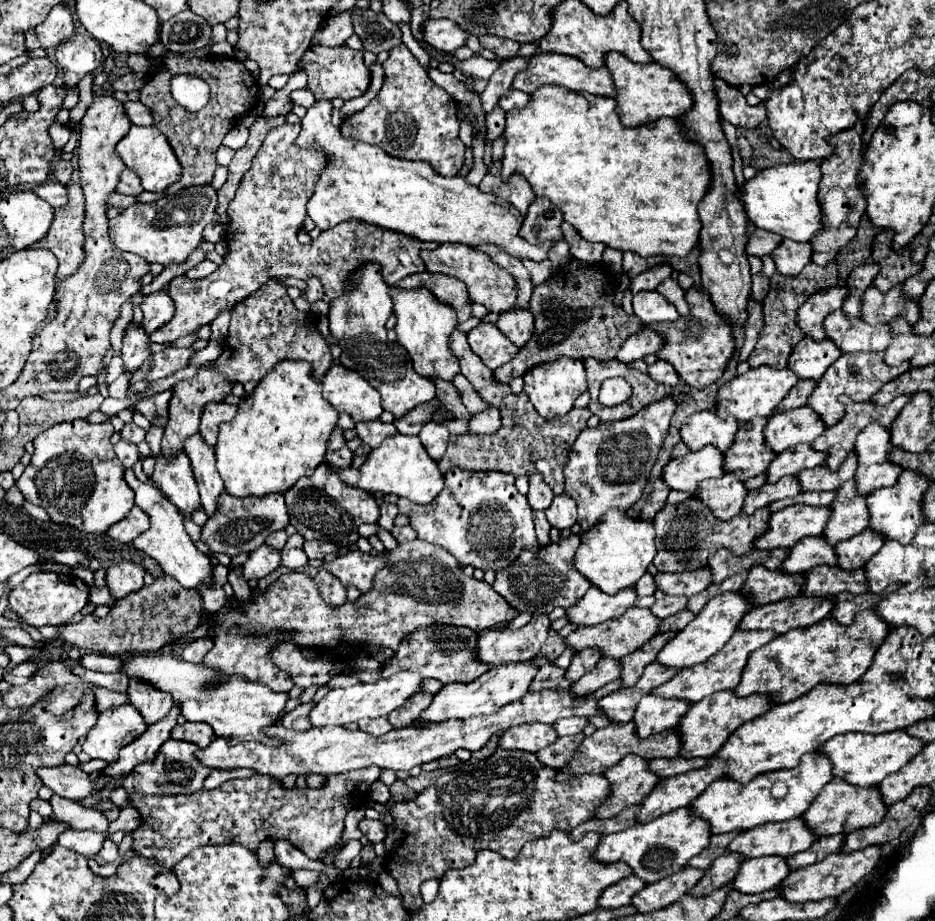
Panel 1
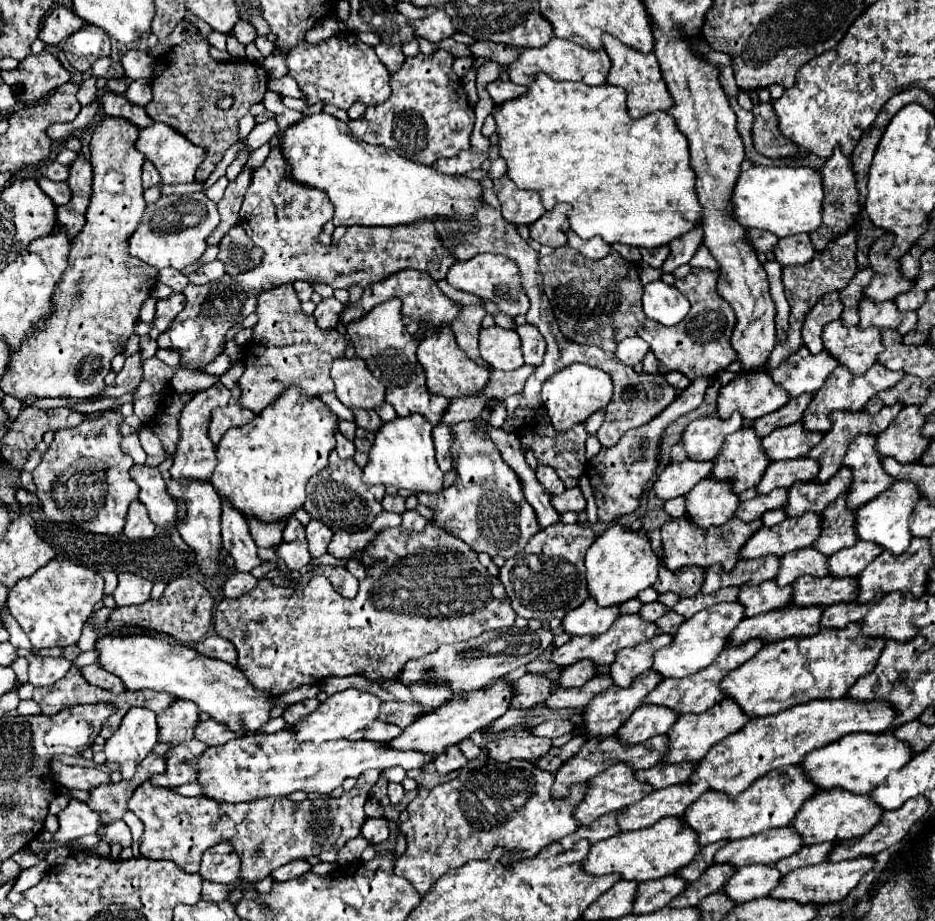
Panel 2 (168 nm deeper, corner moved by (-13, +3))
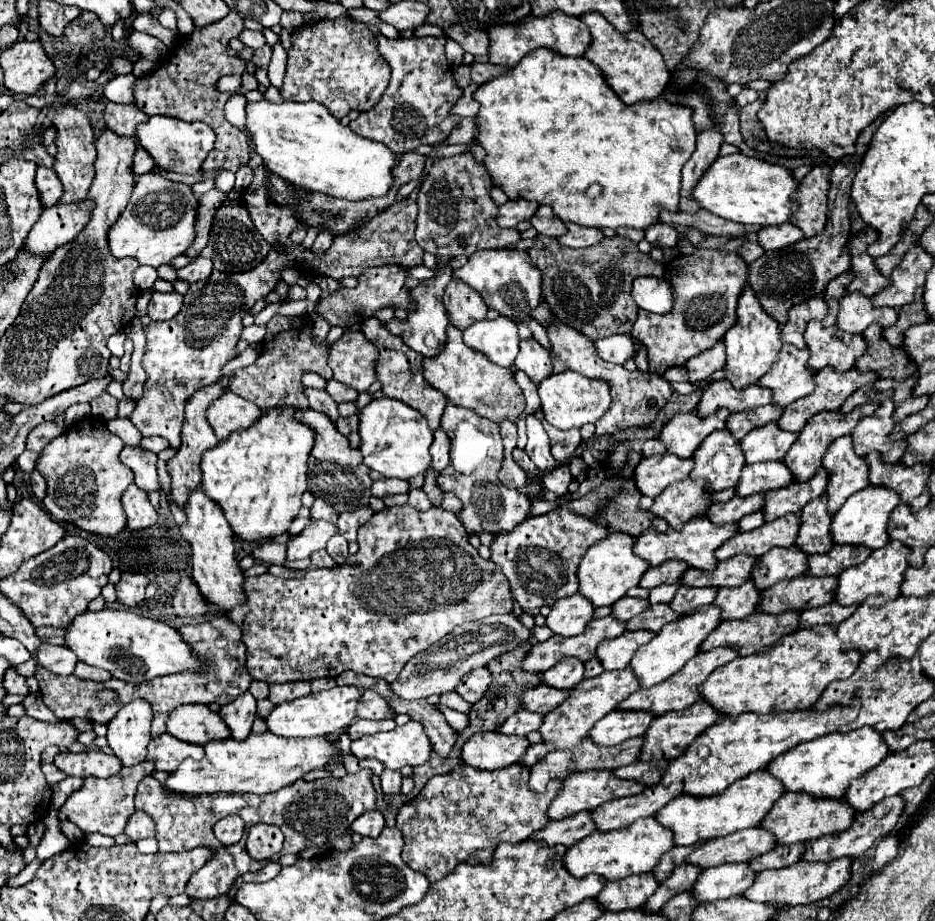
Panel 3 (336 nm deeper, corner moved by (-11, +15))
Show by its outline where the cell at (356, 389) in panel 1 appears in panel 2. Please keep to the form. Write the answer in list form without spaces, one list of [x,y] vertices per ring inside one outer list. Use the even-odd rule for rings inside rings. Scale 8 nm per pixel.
[[[339,357],[333,361],[331,379],[339,401],[349,409],[375,409],[385,401],[385,385],[371,375],[359,357]]]

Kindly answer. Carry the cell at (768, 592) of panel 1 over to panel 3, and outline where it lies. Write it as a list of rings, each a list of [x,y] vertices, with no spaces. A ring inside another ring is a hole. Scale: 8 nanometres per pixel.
[[[753,579],[745,581],[739,587],[723,587],[717,593],[715,605],[723,609],[723,619],[745,619],[747,615],[755,613],[759,607],[761,591],[751,583]]]

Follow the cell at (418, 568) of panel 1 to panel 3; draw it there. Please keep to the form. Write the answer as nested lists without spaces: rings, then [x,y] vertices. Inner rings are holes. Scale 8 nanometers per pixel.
[[[409,505],[383,509],[383,511],[375,513],[359,529],[357,543],[359,543],[359,551],[355,555],[349,555],[347,561],[335,569],[309,569],[303,577],[295,577],[295,579],[283,579],[283,577],[273,577],[273,575],[265,573],[259,577],[249,577],[243,583],[243,591],[247,597],[245,603],[229,609],[225,615],[233,623],[237,623],[243,633],[243,643],[247,647],[247,669],[253,679],[265,681],[267,685],[275,685],[275,683],[291,683],[291,681],[311,681],[311,679],[321,679],[321,677],[337,677],[339,673],[351,669],[355,673],[371,675],[371,677],[385,679],[391,683],[391,681],[395,681],[395,677],[399,677],[401,669],[409,663],[409,659],[413,655],[429,649],[433,643],[437,643],[447,633],[451,633],[457,625],[461,625],[465,621],[481,621],[481,619],[495,615],[495,613],[513,613],[513,597],[511,597],[511,589],[507,585],[507,577],[503,577],[501,569],[493,561],[483,559],[479,555],[479,551],[469,543],[469,533],[463,529],[457,515],[451,511],[445,511],[441,507],[431,507],[429,511],[423,513],[423,511],[417,511]]]

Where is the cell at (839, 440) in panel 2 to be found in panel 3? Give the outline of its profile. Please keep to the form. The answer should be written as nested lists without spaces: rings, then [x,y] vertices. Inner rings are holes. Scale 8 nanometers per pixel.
[[[865,403],[861,407],[855,407],[851,413],[841,413],[841,411],[823,411],[823,413],[817,413],[815,417],[811,417],[811,421],[807,421],[805,429],[799,433],[797,441],[793,443],[793,447],[789,449],[789,453],[783,457],[785,465],[789,465],[791,473],[795,473],[795,479],[811,479],[817,469],[821,467],[821,461],[823,461],[823,455],[827,453],[829,445],[841,437],[841,435],[847,435],[847,433],[853,433],[853,429],[859,425],[859,421],[863,417],[869,417],[871,413],[875,413],[879,407],[879,403]]]

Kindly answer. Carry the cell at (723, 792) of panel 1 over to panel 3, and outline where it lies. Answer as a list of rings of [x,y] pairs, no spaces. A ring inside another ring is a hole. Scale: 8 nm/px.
[[[757,769],[747,777],[729,785],[723,793],[713,797],[691,797],[687,793],[675,797],[667,807],[657,813],[657,821],[675,833],[675,845],[695,845],[697,841],[707,841],[713,837],[729,835],[739,829],[757,827],[767,815],[767,809],[783,795],[783,785],[767,771]]]

